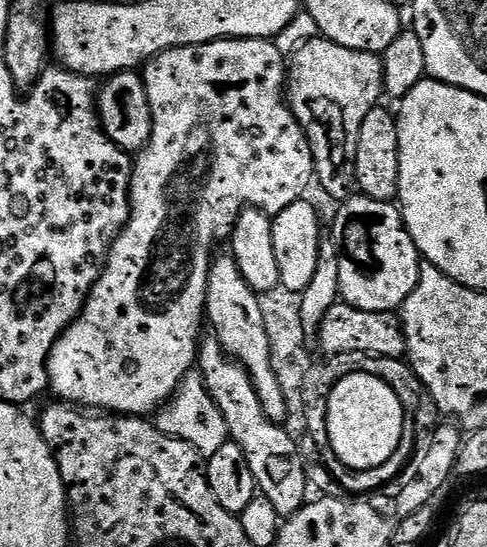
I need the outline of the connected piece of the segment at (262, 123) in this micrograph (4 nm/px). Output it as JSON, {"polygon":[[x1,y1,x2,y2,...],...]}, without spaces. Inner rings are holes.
{"polygon":[[249,37,246,39,224,39,210,41,200,45,173,47,164,53,158,53,142,66,143,86,149,95,149,107,153,115,153,131,149,143,134,158,131,170,131,214,127,225,119,238,111,244,111,253,107,256,107,264,103,266,103,274,91,288,87,302,76,317,73,324,55,341,51,354,47,357,47,384,50,392,55,392,60,402,82,407,87,411,102,411,107,415,124,417,150,418,175,396,179,385,187,374,196,368,201,336,199,328,205,325,205,295,207,280,213,254,216,252,215,241,226,242,231,236,231,229,243,209,259,209,262,213,274,215,285,211,289,203,297,203,308,196,307,188,313,185,315,164,313,151,301,131,295,116,285,100,285,57,271,39]]}

